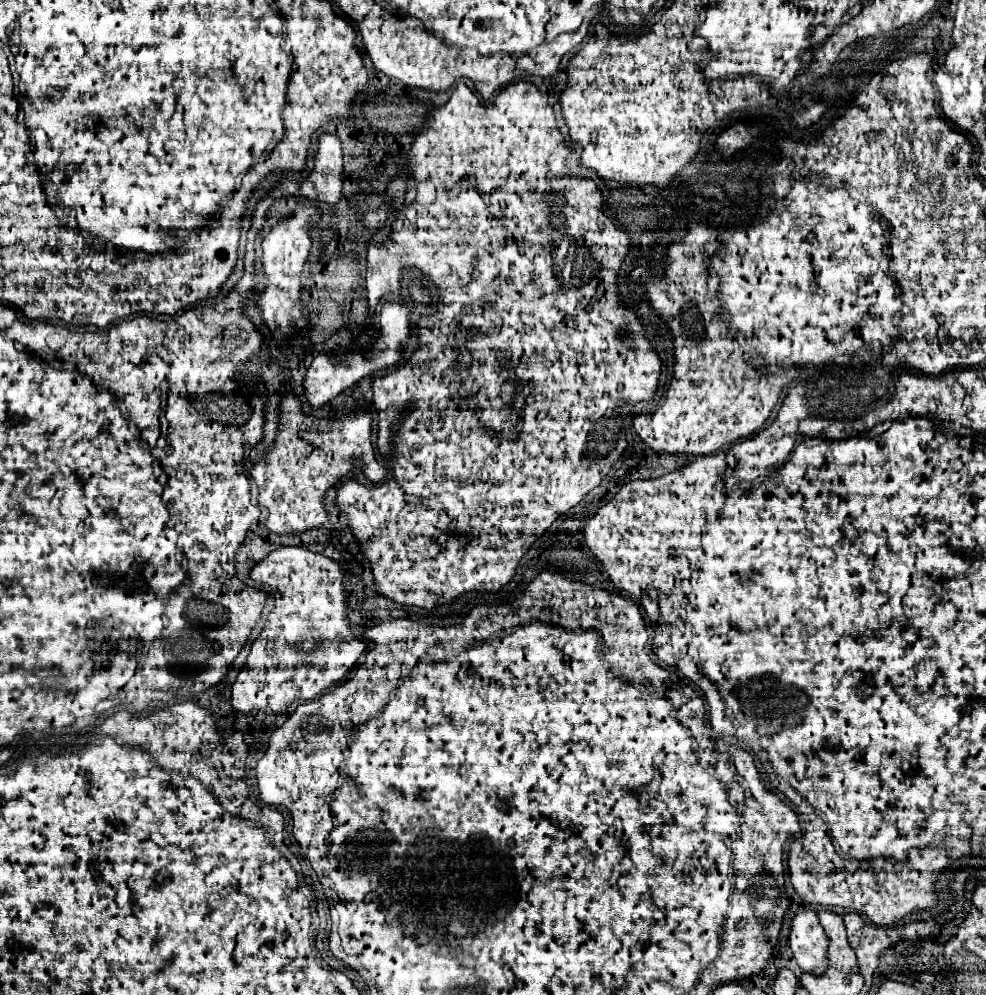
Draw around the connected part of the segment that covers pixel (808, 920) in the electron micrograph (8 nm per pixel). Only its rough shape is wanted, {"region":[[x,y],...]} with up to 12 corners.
{"region":[[794,912],[790,948],[804,972],[822,974],[828,966],[818,914]]}

